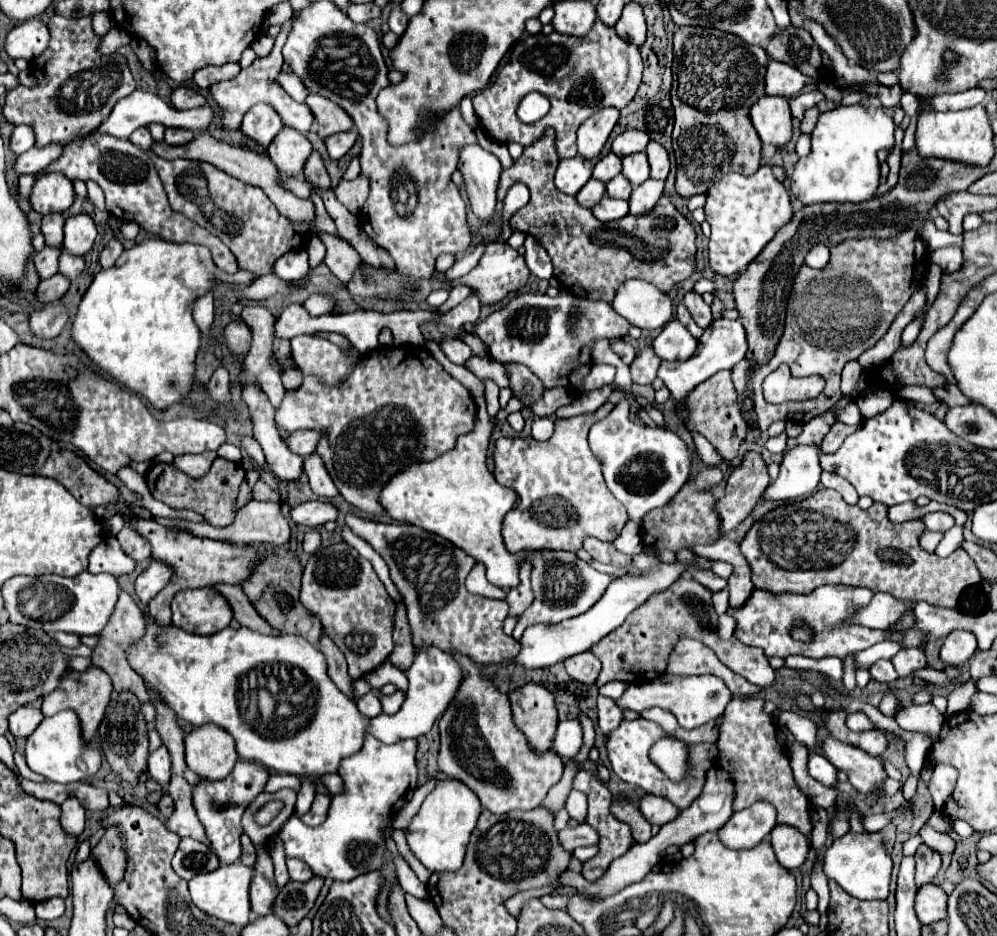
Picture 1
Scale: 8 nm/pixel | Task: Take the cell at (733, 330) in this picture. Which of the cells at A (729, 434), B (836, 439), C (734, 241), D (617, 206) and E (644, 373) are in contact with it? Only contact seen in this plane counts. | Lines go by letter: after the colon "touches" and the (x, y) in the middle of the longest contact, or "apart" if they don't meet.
A: touches (703, 381)
B: apart
C: apart
D: apart
E: touches (658, 368)

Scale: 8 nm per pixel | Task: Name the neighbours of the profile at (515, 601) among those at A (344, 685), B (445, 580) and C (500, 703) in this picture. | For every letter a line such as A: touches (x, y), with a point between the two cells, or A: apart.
A: apart
B: touches (508, 606)
C: apart

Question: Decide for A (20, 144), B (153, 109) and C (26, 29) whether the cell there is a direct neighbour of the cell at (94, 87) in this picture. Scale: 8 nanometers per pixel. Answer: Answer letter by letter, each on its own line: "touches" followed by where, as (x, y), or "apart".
A: touches (32, 131)
B: touches (114, 106)
C: touches (47, 43)

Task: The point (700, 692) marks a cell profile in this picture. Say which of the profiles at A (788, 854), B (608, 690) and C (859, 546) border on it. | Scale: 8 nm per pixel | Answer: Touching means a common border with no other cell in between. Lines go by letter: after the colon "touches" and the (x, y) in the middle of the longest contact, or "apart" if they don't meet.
A: apart
B: touches (623, 693)
C: apart

